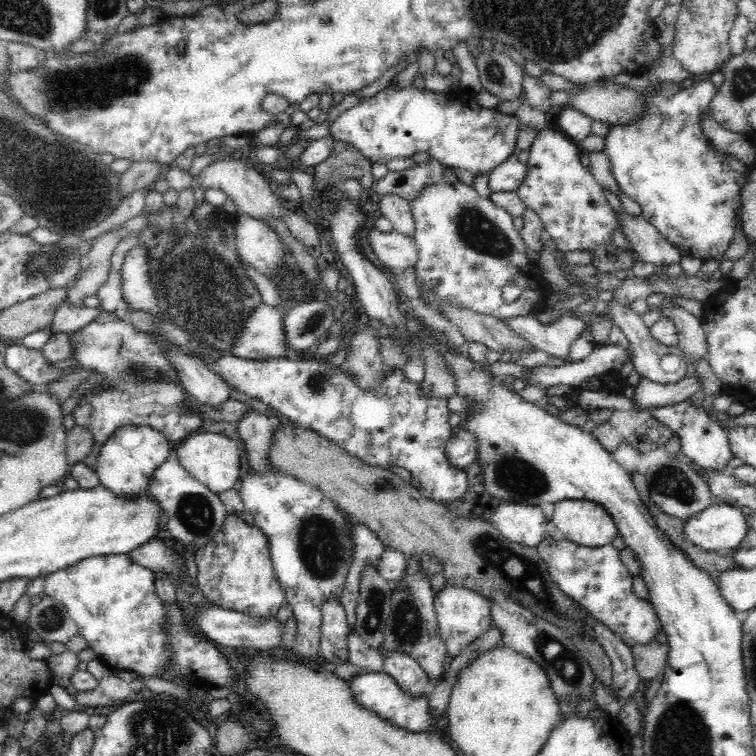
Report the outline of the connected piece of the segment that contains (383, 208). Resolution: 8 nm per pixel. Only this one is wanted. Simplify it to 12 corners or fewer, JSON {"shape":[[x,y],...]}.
{"shape":[[386,195],[379,212],[393,231],[414,237],[415,220],[408,201]]}

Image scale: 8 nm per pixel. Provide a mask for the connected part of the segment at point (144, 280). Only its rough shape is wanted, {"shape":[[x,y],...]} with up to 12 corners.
{"shape":[[127,252],[122,270],[124,300],[136,311],[154,312],[150,258]]}

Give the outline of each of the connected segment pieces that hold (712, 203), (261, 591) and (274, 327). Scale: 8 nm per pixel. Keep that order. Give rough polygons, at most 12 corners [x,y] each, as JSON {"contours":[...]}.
{"contours":[[[662,88],[611,126],[619,190],[721,262],[749,167],[700,130],[717,88]],[[230,514],[195,552],[206,605],[276,617],[268,537]],[[258,306],[230,354],[265,361],[289,353],[284,310]]]}

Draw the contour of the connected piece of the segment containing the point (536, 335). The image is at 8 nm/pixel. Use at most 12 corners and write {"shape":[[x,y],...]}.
{"shape":[[572,315],[548,322],[506,319],[537,350],[568,362],[586,324]]}

